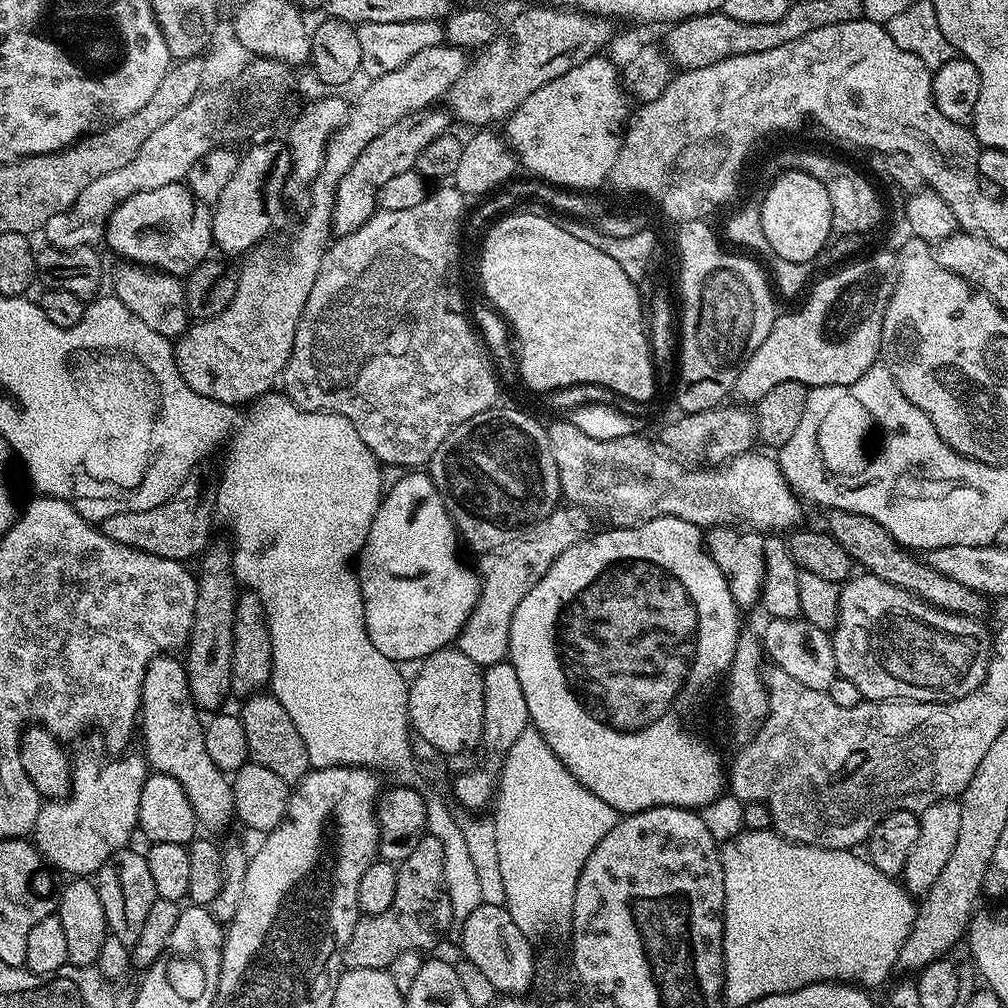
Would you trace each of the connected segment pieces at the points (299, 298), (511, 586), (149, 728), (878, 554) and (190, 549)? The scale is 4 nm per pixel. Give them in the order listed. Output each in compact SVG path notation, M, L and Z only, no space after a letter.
M447 43L435 44L430 46L426 50L420 51L418 54L414 54L414 58L410 58L410 62L406 62L406 66L398 66L398 70L390 70L390 74L382 74L381 76L371 77L367 81L368 85L364 88L364 93L355 101L351 101L348 117L344 119L340 125L336 128L336 133L328 139L328 145L324 151L324 157L322 158L322 166L318 170L318 174L312 179L312 184L308 188L306 193L306 199L308 199L308 209L304 212L304 221L300 224L300 229L296 232L296 237L288 244L288 249L285 252L271 252L270 249L264 248L265 246L257 246L247 253L245 262L241 268L238 268L238 275L236 278L236 293L234 298L230 302L230 306L226 306L226 310L222 310L220 314L209 320L196 320L195 322L189 323L188 329L182 333L181 336L175 341L174 351L176 354L176 365L178 370L182 374L182 378L186 382L186 386L190 386L190 390L194 390L198 394L202 394L206 398L211 400L217 400L223 404L230 404L233 406L248 406L253 403L257 398L263 398L273 391L272 388L277 387L278 381L284 375L284 368L288 364L288 359L292 353L292 347L294 346L294 334L298 330L298 322L302 318L302 310L306 306L306 298L310 298L310 290L314 290L314 278L318 278L318 270L322 266L322 258L324 257L325 251L330 243L330 233L332 232L332 211L334 210L334 202L336 201L336 191L338 190L338 182L342 182L342 178L346 174L346 170L350 170L350 166L354 166L354 162L358 162L358 154L362 154L362 150L366 150L366 146L370 142L374 142L374 138L378 138L378 134L385 132L389 126L395 126L401 118L406 118L406 114L414 114L418 110L423 108L431 108L438 101L441 101L446 95L450 86L454 86L454 82L458 82L458 78L462 78L462 74L468 69L470 63L470 56L465 49L454 48L449 46Z
M557 507L555 512L550 513L521 540L495 548L493 552L483 553L479 557L480 597L460 635L454 641L455 647L459 648L462 654L466 654L470 662L486 669L508 660L510 622L514 622L514 610L518 610L518 602L522 602L522 598L526 598L526 594L530 594L530 590L534 590L534 586L542 582L546 570L554 566L558 554L563 554L564 551L570 550L570 546L593 535L592 519L593 513L587 508Z
M165 654L154 658L150 662L150 666L146 670L146 678L142 682L142 698L140 699L140 715L139 723L144 728L144 750L145 759L148 761L149 769L152 772L161 772L162 774L170 774L170 778L174 778L178 782L178 786L182 786L182 790L186 790L186 798L190 798L190 806L194 806L194 814L196 815L196 823L201 829L209 828L210 831L216 832L219 828L224 828L228 823L234 820L234 794L232 793L232 781L222 770L218 770L218 766L214 766L214 761L210 759L210 754L206 754L206 742L204 741L204 724L202 723L201 713L198 711L196 703L192 701L190 694L190 682L188 681L188 670L183 659L175 660L177 657L172 654Z
M837 508L827 513L828 524L826 531L834 537L837 542L850 554L850 558L857 565L860 564L865 573L882 578L902 590L912 592L920 600L933 604L947 612L958 612L962 616L983 617L984 602L983 595L971 592L962 582L954 582L954 578L946 578L946 574L938 574L938 570L930 570L926 562L909 549L896 543L892 537L874 518L869 516L856 516L852 512L843 512Z
M187 492L172 496L166 502L154 506L154 510L114 514L102 521L102 531L115 544L152 554L158 558L191 561L191 556L199 557L209 547L208 535L212 532L214 504L209 497L207 500L204 496L195 496L194 493Z

